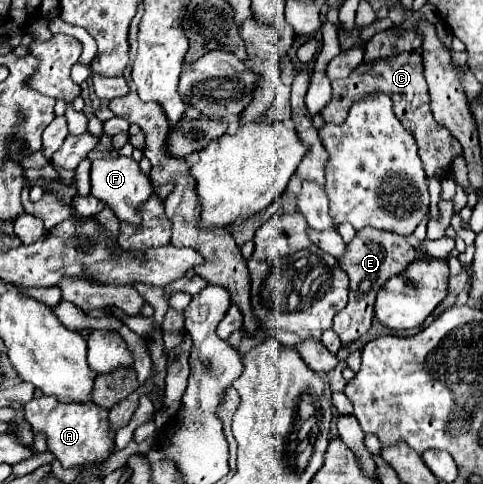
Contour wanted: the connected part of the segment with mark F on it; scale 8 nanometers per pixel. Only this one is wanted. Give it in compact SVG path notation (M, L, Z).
M117 156L117 158L99 158L91 162L91 196L97 200L107 202L107 206L113 210L115 218L119 222L133 224L135 228L141 226L139 208L149 200L153 194L153 186L149 178L139 170L139 164L129 156Z

